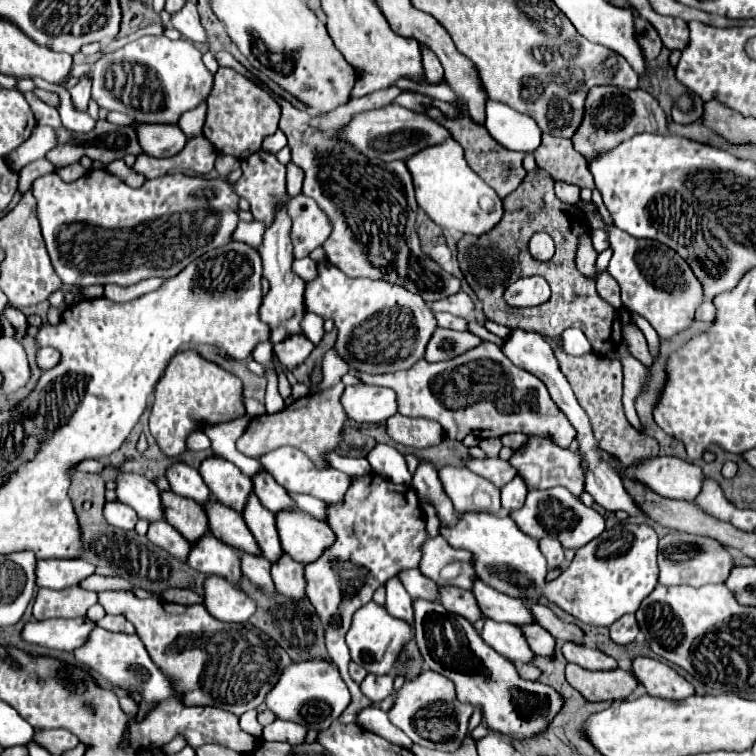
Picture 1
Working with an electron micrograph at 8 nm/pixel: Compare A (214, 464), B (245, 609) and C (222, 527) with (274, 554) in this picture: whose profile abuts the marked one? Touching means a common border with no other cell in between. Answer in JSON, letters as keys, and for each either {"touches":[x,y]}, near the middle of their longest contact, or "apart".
{"A":{"touches":[246,503]},"B":"apart","C":{"touches":[252,534]}}

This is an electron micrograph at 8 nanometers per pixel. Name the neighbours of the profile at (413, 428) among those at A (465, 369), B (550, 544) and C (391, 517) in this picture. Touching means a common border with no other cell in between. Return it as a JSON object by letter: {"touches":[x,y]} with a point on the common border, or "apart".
{"A":{"touches":[425,418]},"B":"apart","C":"apart"}

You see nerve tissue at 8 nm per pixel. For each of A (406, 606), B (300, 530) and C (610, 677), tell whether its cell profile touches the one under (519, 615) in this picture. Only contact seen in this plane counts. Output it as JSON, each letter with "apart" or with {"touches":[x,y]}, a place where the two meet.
{"A":"apart","B":"apart","C":"apart"}

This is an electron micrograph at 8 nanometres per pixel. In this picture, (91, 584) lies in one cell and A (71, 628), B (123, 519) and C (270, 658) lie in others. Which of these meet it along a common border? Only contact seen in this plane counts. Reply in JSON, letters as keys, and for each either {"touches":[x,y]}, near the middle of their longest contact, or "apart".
{"A":"apart","B":"apart","C":{"touches":[115,590]}}

